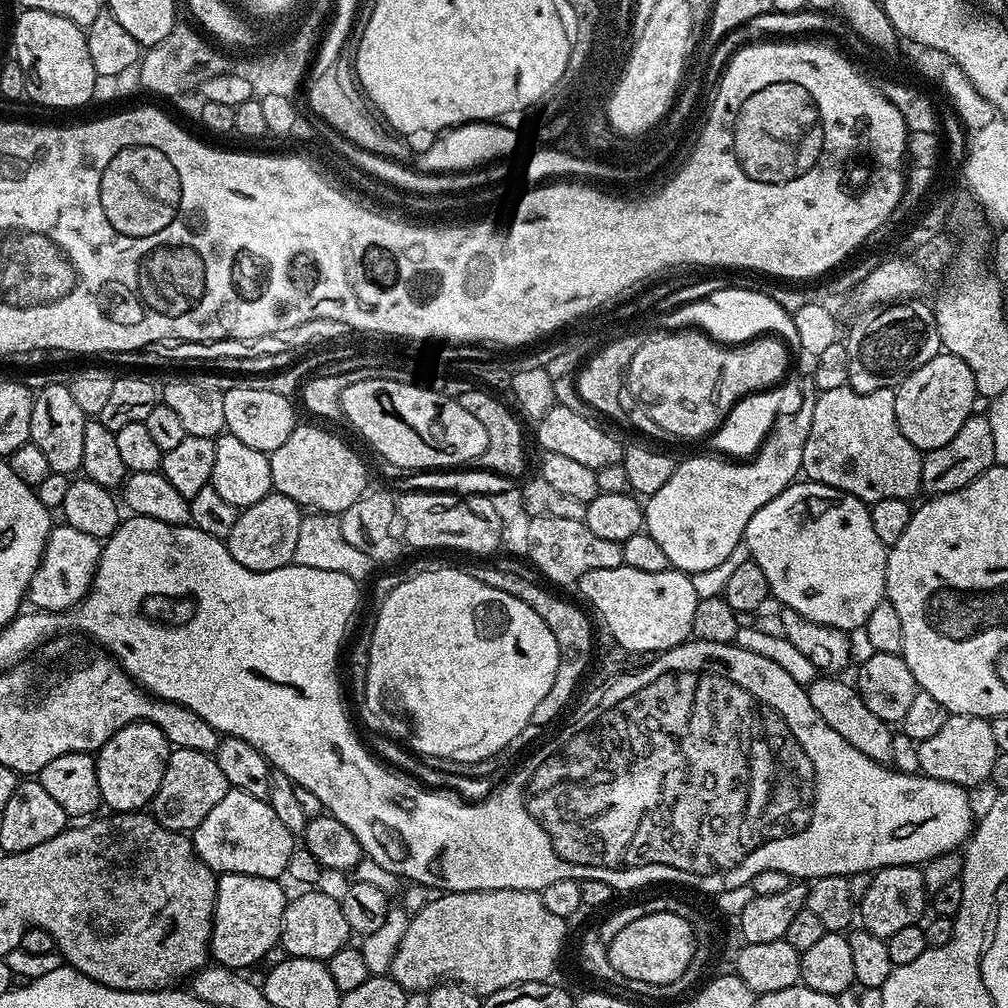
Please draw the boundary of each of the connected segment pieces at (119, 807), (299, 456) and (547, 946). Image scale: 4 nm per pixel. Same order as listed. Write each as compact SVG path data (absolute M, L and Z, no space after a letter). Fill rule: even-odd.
M138 720L118 730L118 734L111 736L95 753L98 790L103 807L112 808L108 810L116 814L147 809L154 794L158 794L158 786L162 786L169 751L170 745L164 731L147 720Z
M297 423L296 429L269 455L273 489L286 498L294 498L305 509L320 514L339 514L346 511L358 498L365 495L368 472L360 456L344 440L339 440L324 428Z
M461 890L458 892L444 892L438 898L438 902L430 902L430 906L426 906L426 910L415 913L409 919L408 928L405 930L401 944L393 956L390 975L409 994L415 994L415 992L424 994L441 982L455 982L463 984L464 987L471 990L471 992L475 992L481 998L494 994L506 986L514 986L515 984L530 982L531 980L546 980L553 975L551 972L555 970L556 963L560 960L560 951L563 950L564 939L568 936L568 928L564 924L567 924L565 917L558 914L550 914L550 910L546 910L539 892L527 892L526 890L486 890L485 892Z

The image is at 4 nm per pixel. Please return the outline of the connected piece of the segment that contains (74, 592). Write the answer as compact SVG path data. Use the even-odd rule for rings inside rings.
M57 523L48 535L44 553L38 562L38 570L34 570L34 578L30 578L27 603L41 612L57 614L64 614L75 608L92 589L101 547L101 541L90 538L90 534L82 534L69 524Z

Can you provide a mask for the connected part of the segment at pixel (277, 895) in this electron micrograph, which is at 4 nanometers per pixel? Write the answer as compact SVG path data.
M221 872L216 877L216 912L212 916L210 956L217 965L245 970L280 943L282 914L289 900L277 879Z

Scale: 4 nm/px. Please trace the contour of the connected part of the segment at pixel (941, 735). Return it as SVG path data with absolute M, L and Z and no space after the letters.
M949 715L948 721L931 738L919 741L918 766L923 775L938 778L942 782L954 782L965 790L973 790L979 784L988 784L992 779L994 762L998 755L994 742L991 719L983 716Z

